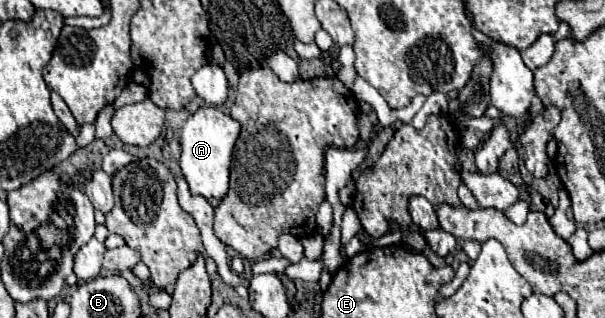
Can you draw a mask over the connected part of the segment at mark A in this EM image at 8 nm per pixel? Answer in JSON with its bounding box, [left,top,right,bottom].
[181,107,241,199]

